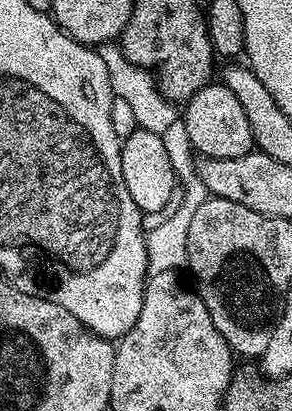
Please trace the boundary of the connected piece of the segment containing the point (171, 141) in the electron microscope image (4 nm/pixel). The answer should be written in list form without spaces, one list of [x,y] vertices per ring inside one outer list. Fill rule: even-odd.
[[[178,120],[174,124],[170,124],[170,128],[166,128],[166,132],[159,135],[162,144],[166,144],[166,156],[170,156],[170,164],[176,173],[176,181],[185,188],[185,200],[178,212],[166,224],[159,225],[154,231],[146,234],[148,261],[152,264],[162,264],[165,270],[175,271],[180,266],[183,267],[188,260],[186,236],[190,232],[190,219],[194,217],[194,212],[198,212],[198,208],[202,208],[202,204],[210,195],[206,184],[202,184],[202,180],[196,171],[198,160],[190,144],[190,135],[186,132],[186,124],[182,120]]]

